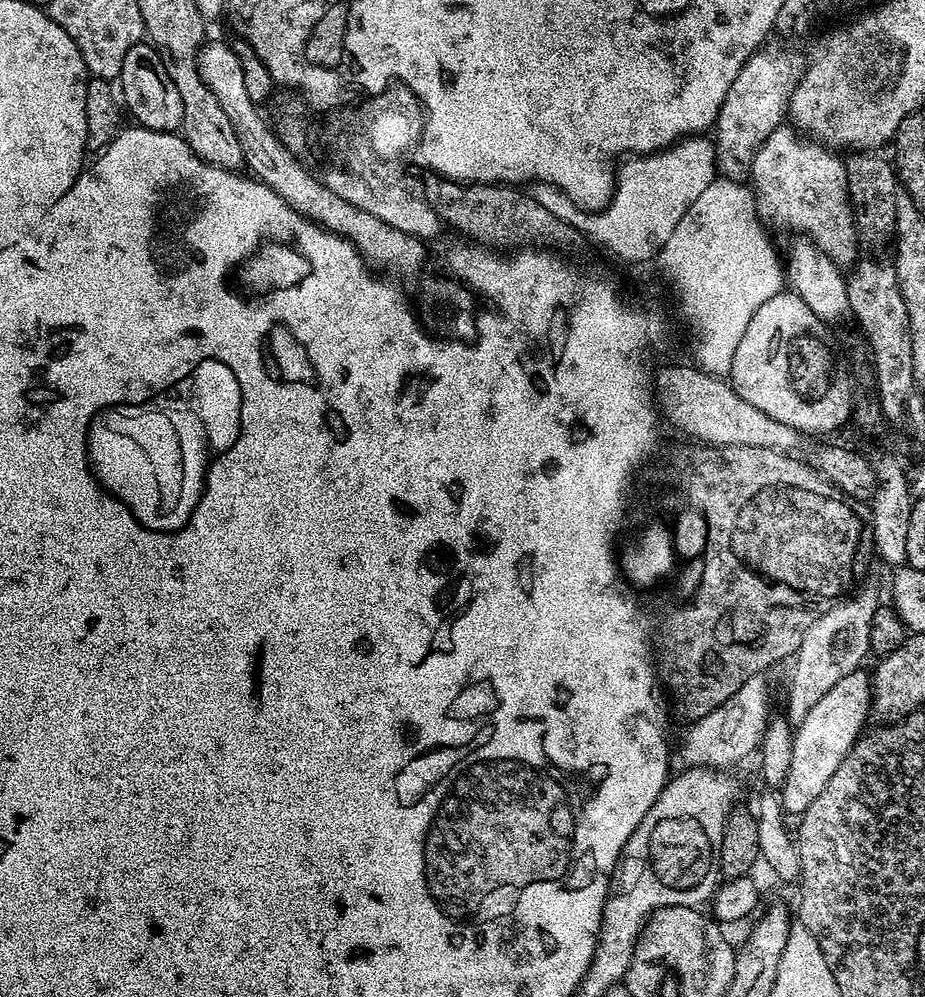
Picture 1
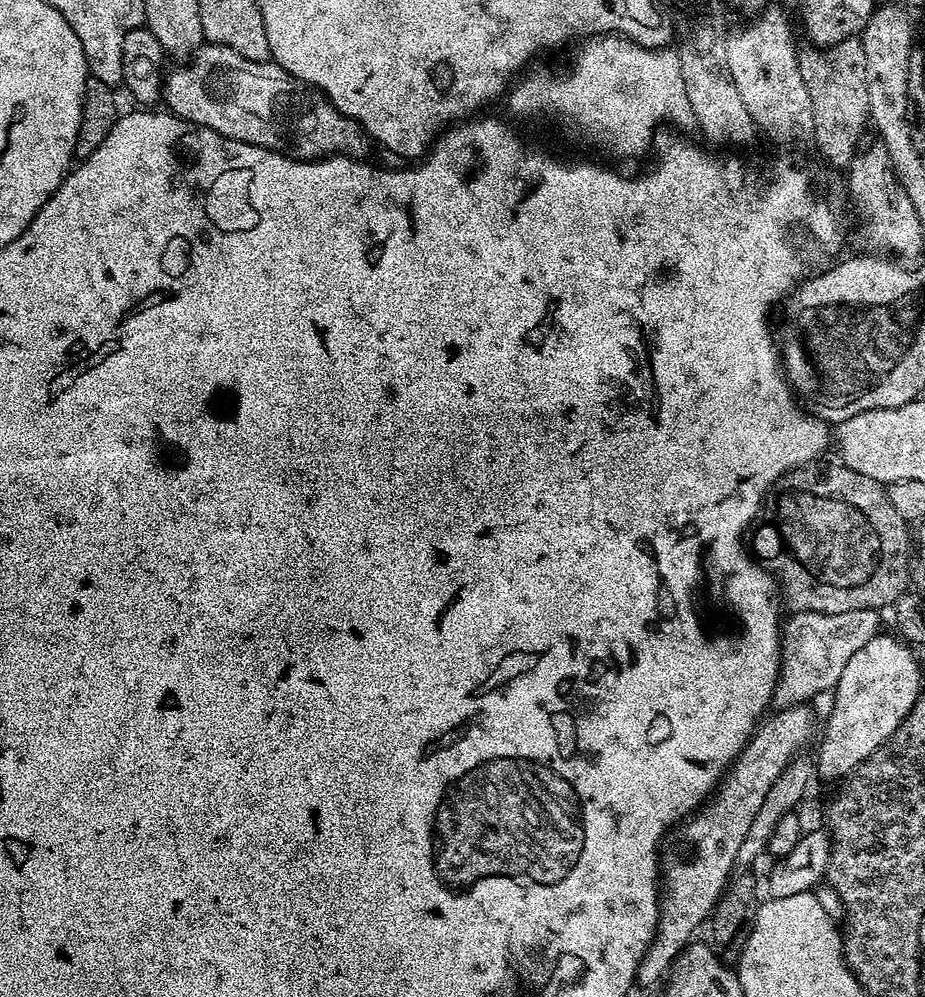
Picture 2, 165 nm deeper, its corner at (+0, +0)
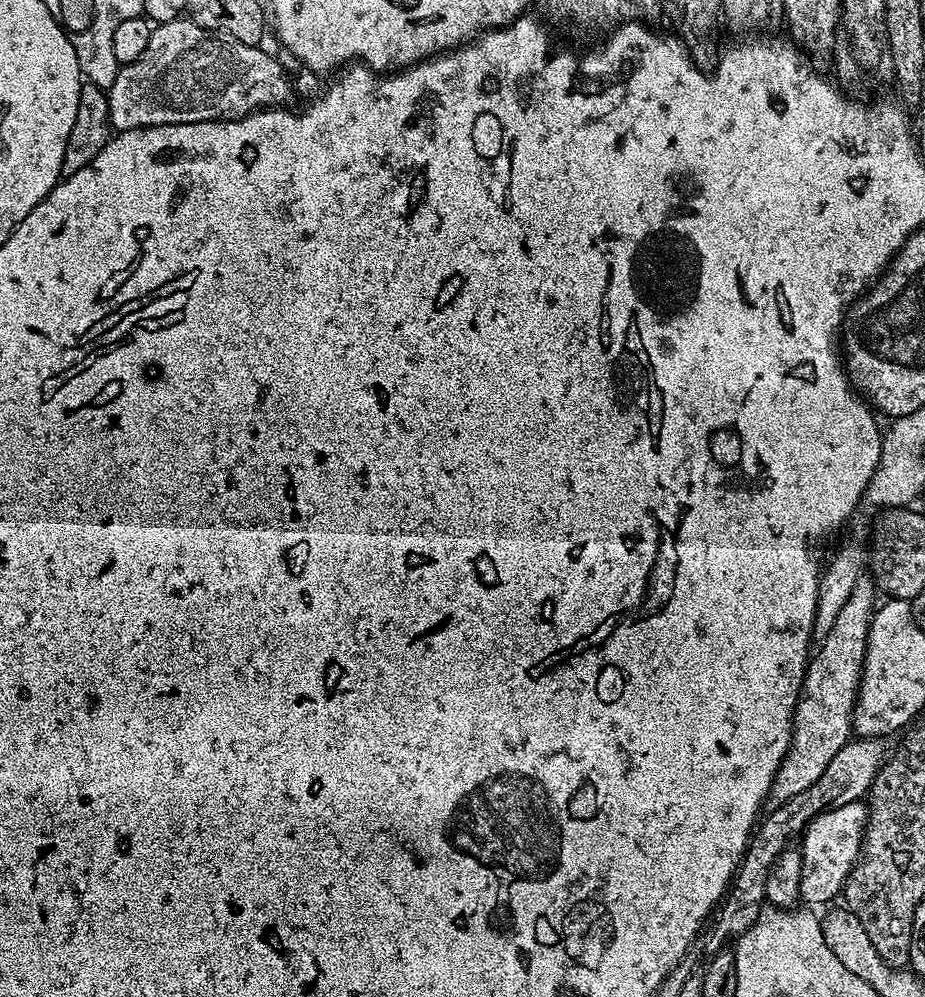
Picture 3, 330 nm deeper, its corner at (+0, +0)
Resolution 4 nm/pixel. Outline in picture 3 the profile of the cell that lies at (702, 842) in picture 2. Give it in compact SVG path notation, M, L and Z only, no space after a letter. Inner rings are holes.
M859 579L849 600L827 625L828 633L825 634L820 649L817 652L815 649L814 655L809 659L808 669L804 672L802 687L799 689L798 699L794 704L792 741L788 743L788 752L784 755L784 761L781 762L780 769L776 771L776 777L772 783L770 800L773 805L786 803L790 798L794 798L794 794L800 794L802 790L806 790L806 786L816 782L822 776L822 770L826 770L826 766L834 758L834 754L838 754L838 750L842 750L842 746L846 746L853 735L852 711L856 705L856 691L860 688L860 672L864 668L864 655L868 645L868 631L872 625L872 613L878 607L876 596L878 597L877 585L871 579Z

